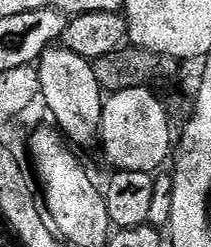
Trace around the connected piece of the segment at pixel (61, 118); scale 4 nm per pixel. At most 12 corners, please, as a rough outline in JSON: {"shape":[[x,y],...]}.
{"shape":[[63,45],[35,67],[40,101],[74,147],[103,134],[92,61]]}

